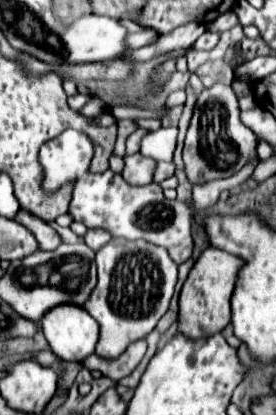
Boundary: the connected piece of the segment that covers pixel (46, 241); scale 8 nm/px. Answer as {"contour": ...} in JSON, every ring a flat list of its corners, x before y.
{"contour":[[20,210,16,220,20,224,24,224,26,228,30,228,30,232,34,232,34,236,36,236,36,240,40,244,40,250,56,250,62,244,62,238,58,236,58,232,54,228,50,228,44,220,32,216,30,212]]}

